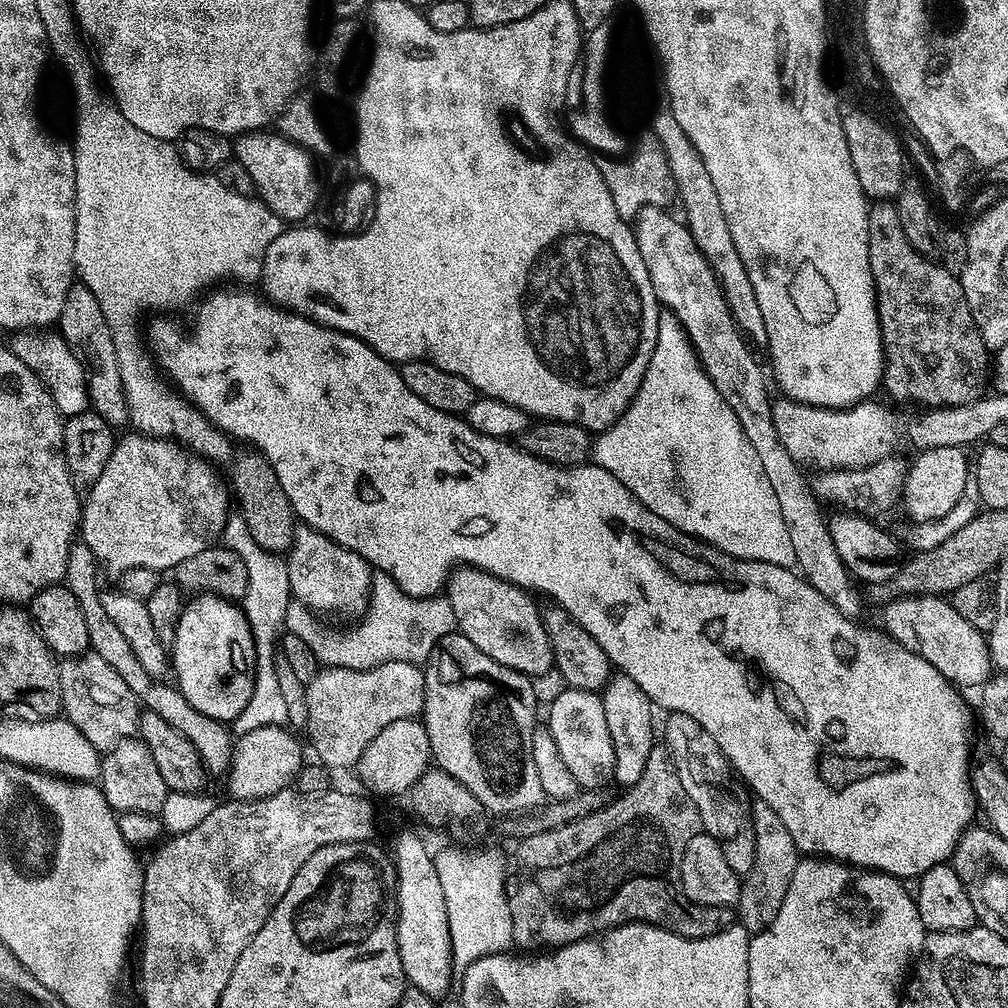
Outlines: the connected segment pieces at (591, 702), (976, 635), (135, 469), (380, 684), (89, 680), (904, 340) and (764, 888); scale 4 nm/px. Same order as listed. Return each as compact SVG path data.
M565 687L552 700L548 708L546 727L566 762L566 770L574 774L581 789L596 790L599 784L609 783L614 770L614 742L610 742L610 729L606 726L603 699L597 693Z
M897 596L883 605L883 631L892 639L918 652L930 666L934 666L945 678L961 689L979 689L993 675L992 654L988 651L985 633L979 632L943 596Z
M131 434L126 436L121 441L115 443L112 449L110 458L106 462L106 466L102 470L102 474L98 478L98 482L94 482L94 486L82 500L82 511L80 514L79 535L82 537L82 542L86 546L90 546L90 550L97 558L97 561L105 569L113 568L116 574L130 570L131 568L149 568L155 572L164 574L166 570L175 570L182 562L186 562L186 558L194 558L194 554L202 554L202 550L213 547L217 543L218 537L224 531L224 525L230 515L227 500L230 500L230 492L222 481L216 477L216 472L212 468L195 468L188 461L188 456L183 452L181 445L172 438L157 438L154 436L146 436L143 434Z
M386 662L370 670L355 672L349 668L321 667L320 673L308 683L306 692L308 724L306 733L316 751L315 759L331 770L337 768L351 769L362 758L362 750L390 722L410 720L419 717L424 710L424 669L419 664L410 662Z
M94 651L75 658L64 658L60 666L60 703L62 712L103 754L118 742L135 737L140 726L142 705L122 677Z
M876 202L869 207L868 245L884 347L882 388L896 400L913 400L920 404L916 406L927 406L929 409L953 408L980 399L986 392L984 383L987 385L990 380L990 350L982 342L982 334L970 314L959 275L946 270L943 263L924 256L914 250L910 242L906 242L906 234L902 234L902 222L892 202Z
M753 799L751 803L752 813L750 813L750 819L756 849L754 850L754 864L750 867L747 876L743 877L740 885L740 898L738 901L740 916L738 912L738 920L748 929L749 933L755 934L766 926L770 926L770 922L774 922L774 918L778 918L778 910L782 910L782 898L786 898L786 890L790 890L790 878L794 878L798 853L794 846L794 838L790 838L790 830L786 830L782 818L778 818L778 814L774 814L774 810L770 810L770 806L766 806L766 802Z

